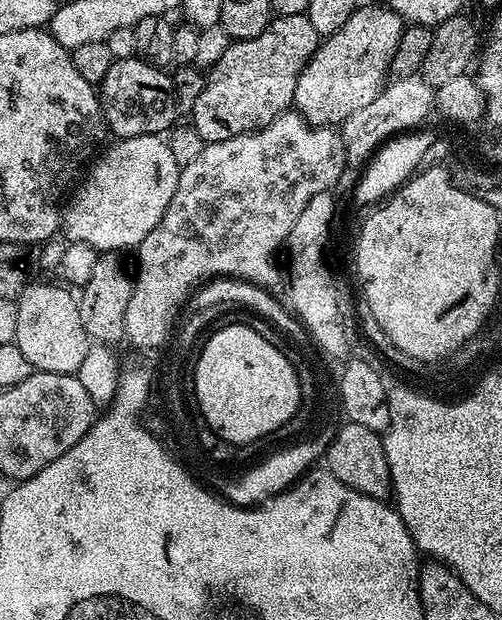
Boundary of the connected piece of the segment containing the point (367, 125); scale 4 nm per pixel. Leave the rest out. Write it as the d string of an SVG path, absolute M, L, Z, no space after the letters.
M423 77L397 78L385 85L378 100L371 102L366 108L354 112L342 123L342 137L344 139L344 153L347 161L363 163L371 159L377 150L393 136L403 135L413 128L419 127L419 122L428 118L428 113L437 105L437 91L432 85L424 81Z

